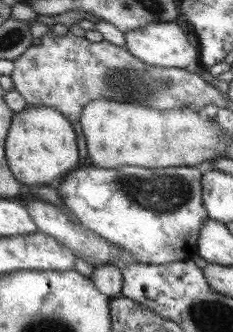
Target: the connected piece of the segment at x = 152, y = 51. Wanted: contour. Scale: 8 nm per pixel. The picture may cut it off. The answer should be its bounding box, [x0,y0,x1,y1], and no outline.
[124,22,199,69]

